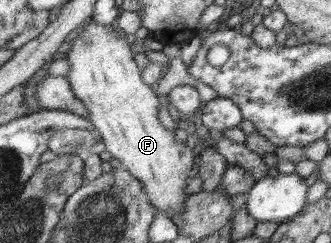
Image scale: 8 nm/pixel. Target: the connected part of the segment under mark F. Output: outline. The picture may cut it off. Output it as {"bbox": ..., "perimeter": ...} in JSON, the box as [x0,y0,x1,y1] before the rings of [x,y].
{"bbox":[63,19,196,217],"perimeter":[[[93,19],[89,24],[85,24],[83,30],[79,30],[76,39],[71,42],[72,48],[63,55],[70,66],[65,78],[69,81],[76,98],[86,106],[90,122],[97,129],[104,150],[108,151],[112,158],[118,159],[122,167],[132,176],[138,178],[142,188],[146,189],[146,197],[150,199],[156,212],[166,214],[168,217],[174,213],[182,213],[186,195],[190,195],[184,190],[184,185],[186,185],[188,177],[192,177],[192,173],[195,173],[196,161],[191,148],[177,142],[174,138],[174,132],[164,128],[160,122],[158,96],[151,87],[143,82],[141,70],[134,61],[135,55],[131,46],[122,38],[122,34],[114,30],[111,25],[103,26]]]}

